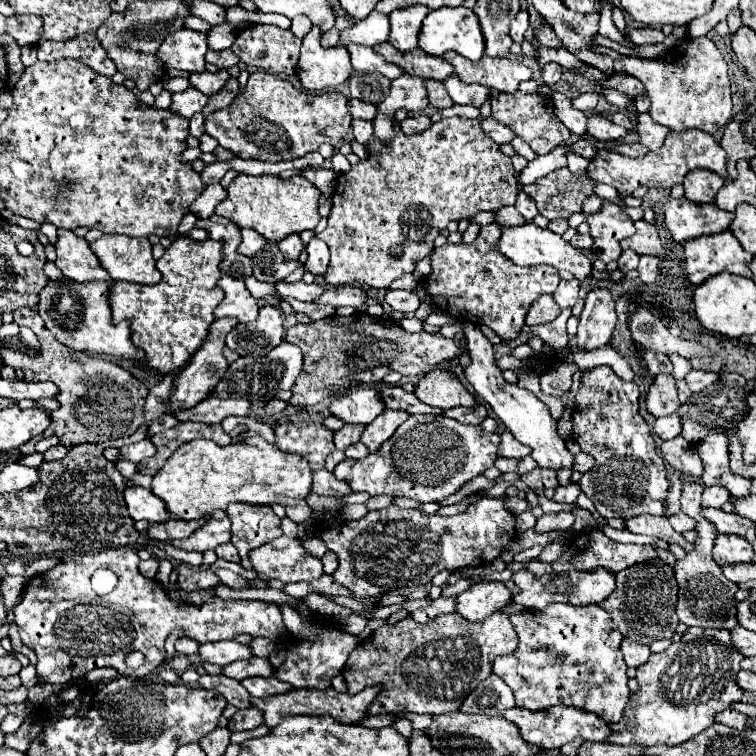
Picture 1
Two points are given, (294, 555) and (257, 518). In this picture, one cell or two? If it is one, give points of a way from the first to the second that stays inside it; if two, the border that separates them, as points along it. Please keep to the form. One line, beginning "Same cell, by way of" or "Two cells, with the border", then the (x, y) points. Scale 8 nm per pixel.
Two cells, with the border (253, 569), (250, 554), (256, 548), (283, 535)

